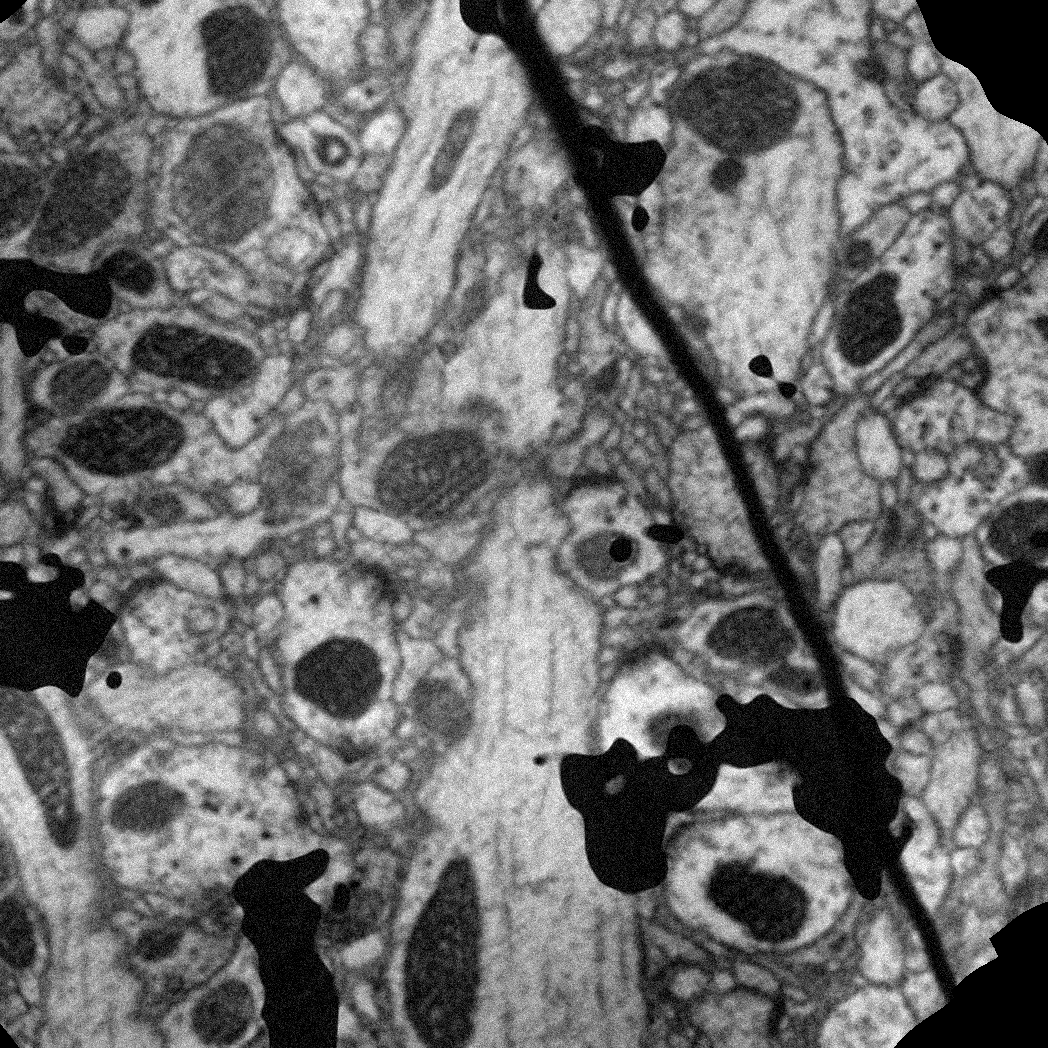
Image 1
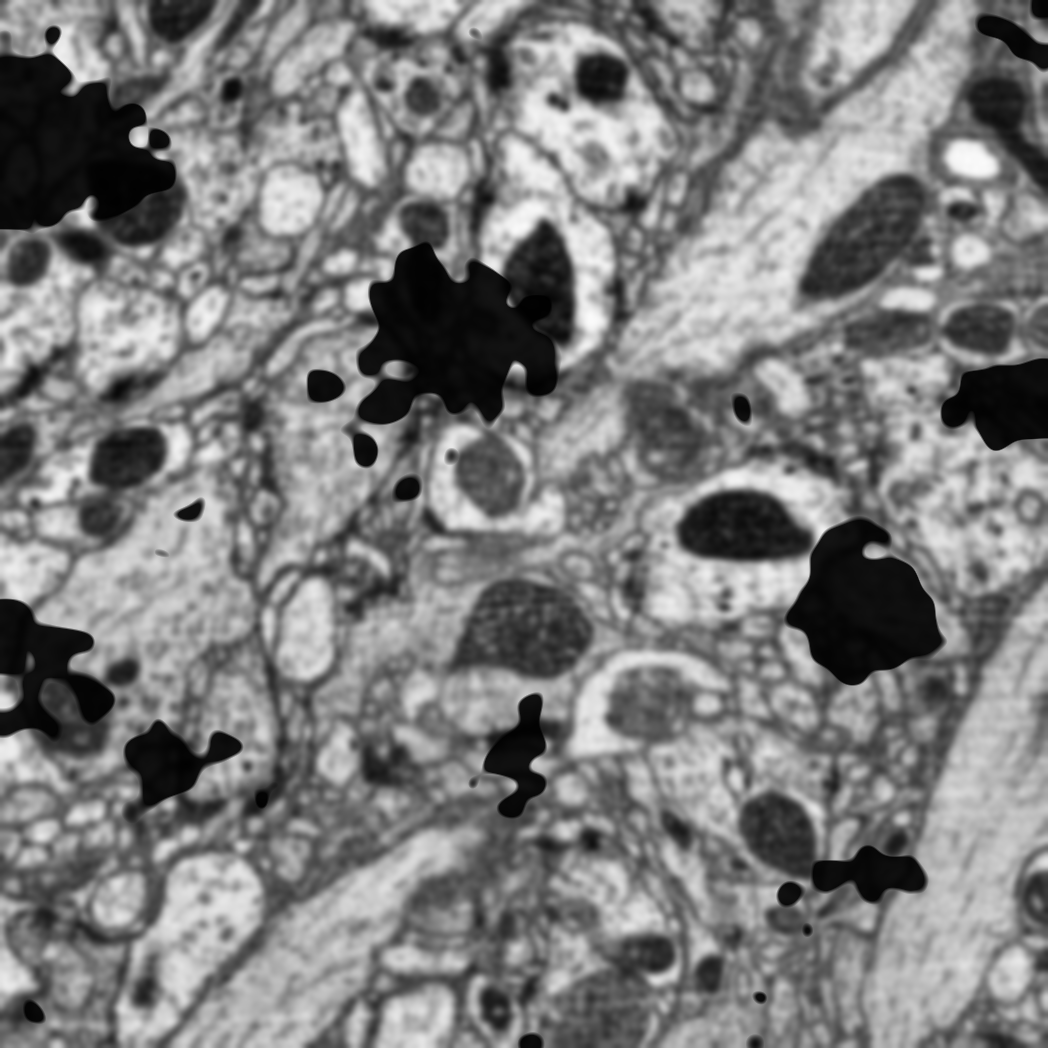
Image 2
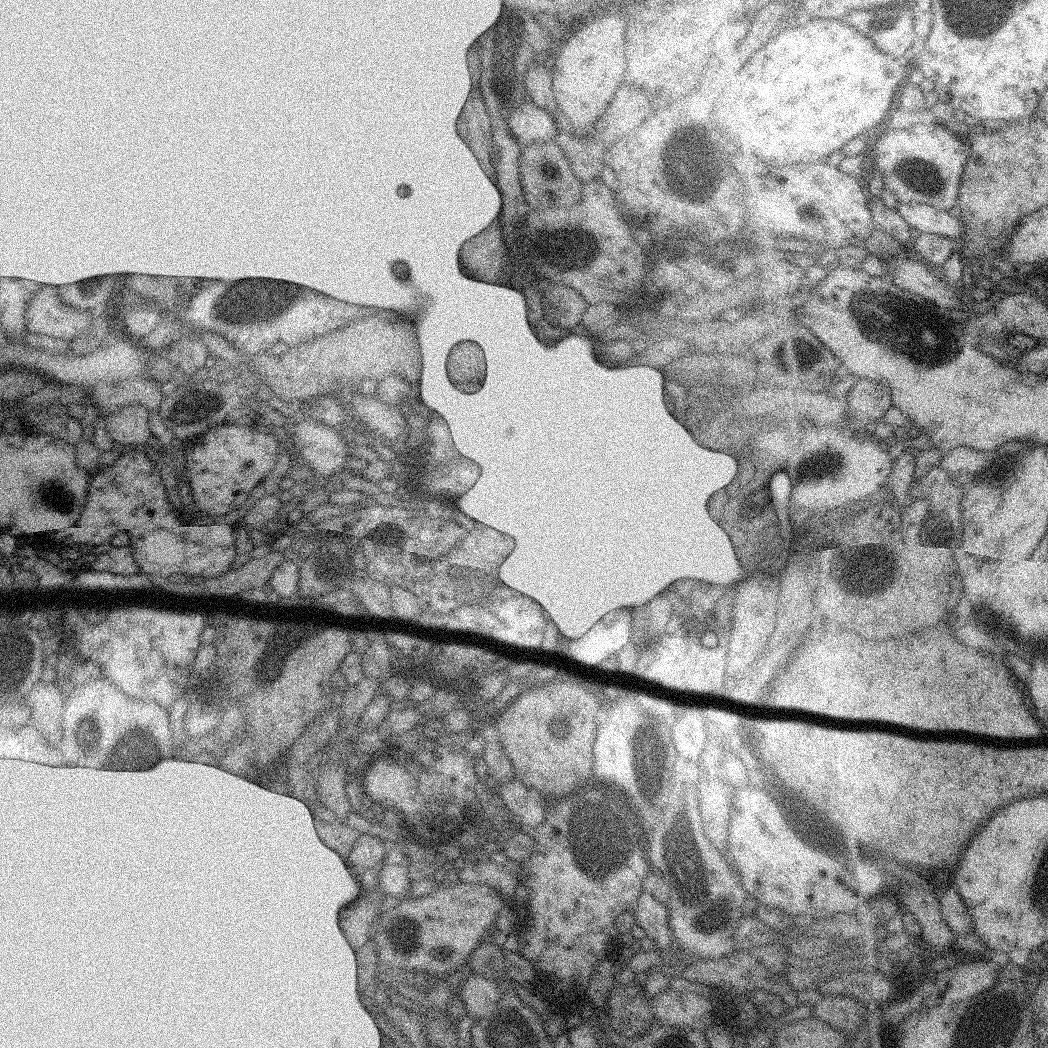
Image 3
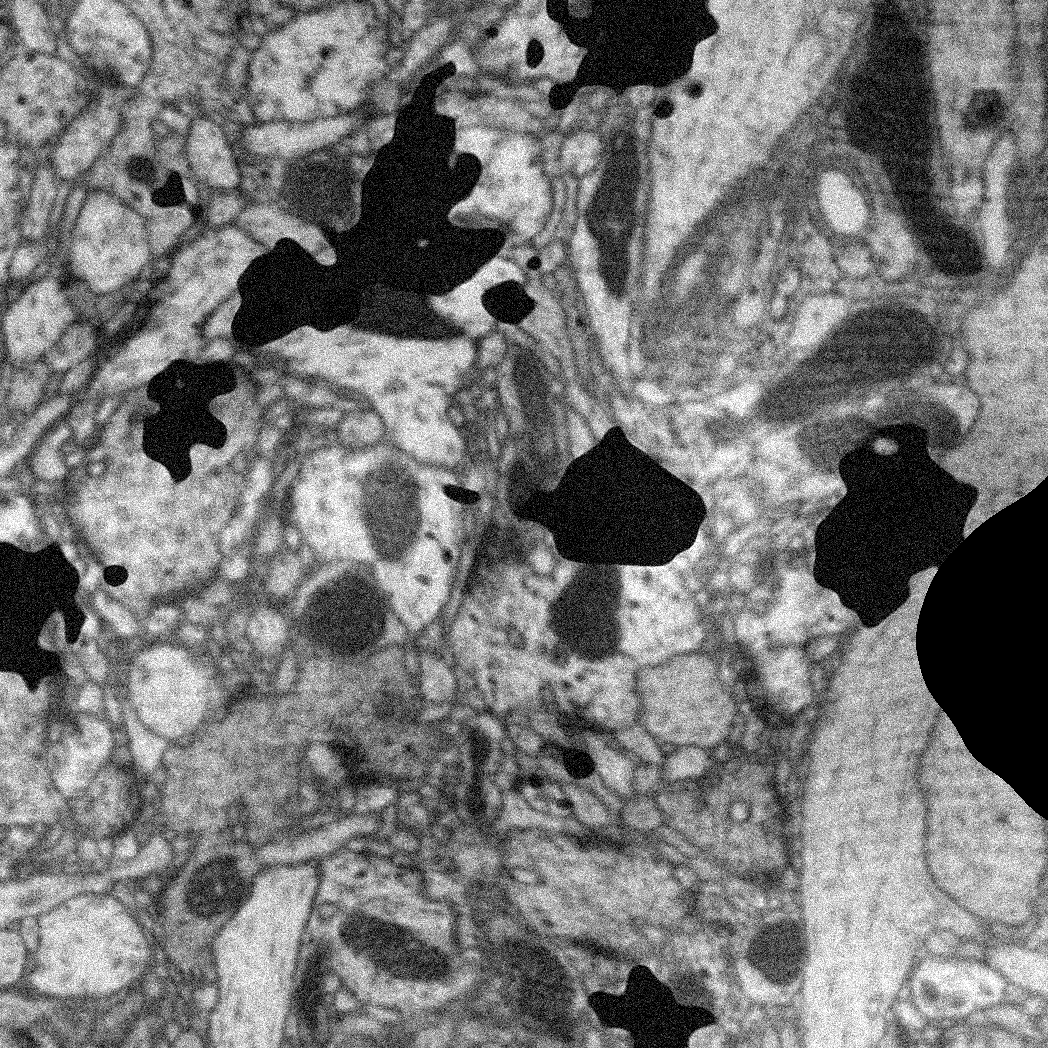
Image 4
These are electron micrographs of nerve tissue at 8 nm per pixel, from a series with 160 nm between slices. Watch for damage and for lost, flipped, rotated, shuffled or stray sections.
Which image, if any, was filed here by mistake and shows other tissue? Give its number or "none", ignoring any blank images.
3

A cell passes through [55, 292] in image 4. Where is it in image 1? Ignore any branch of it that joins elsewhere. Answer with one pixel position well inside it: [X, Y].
[879, 454]

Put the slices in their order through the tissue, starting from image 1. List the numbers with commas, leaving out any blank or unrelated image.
1, 2, 4

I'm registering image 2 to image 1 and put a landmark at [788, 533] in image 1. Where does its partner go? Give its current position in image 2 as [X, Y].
[312, 311]

